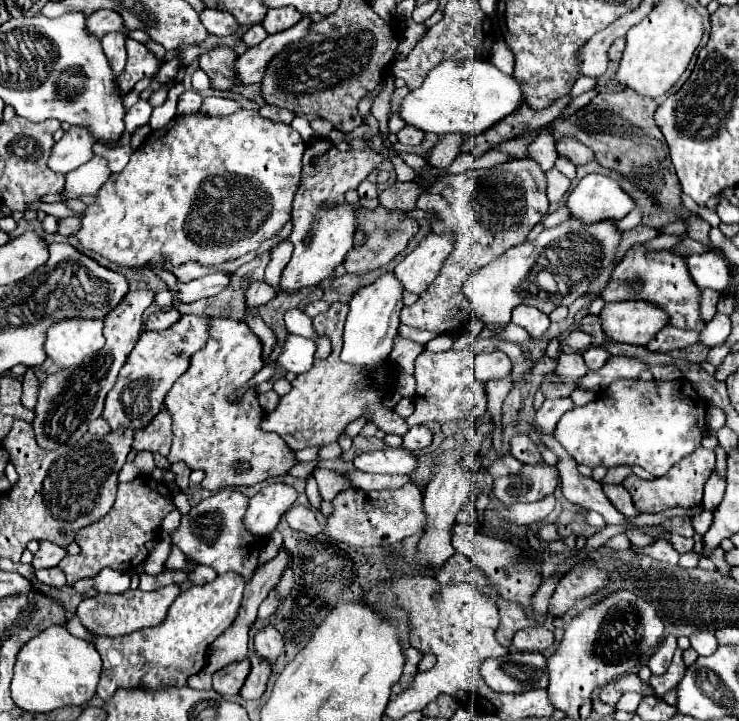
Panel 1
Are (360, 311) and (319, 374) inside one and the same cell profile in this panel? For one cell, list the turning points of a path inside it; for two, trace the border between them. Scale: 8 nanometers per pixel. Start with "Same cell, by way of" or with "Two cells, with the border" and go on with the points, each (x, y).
Two cells, with the border (347, 302), (350, 310), (346, 317), (343, 334), (344, 344), (340, 353), (340, 359), (343, 362), (356, 364), (360, 367), (372, 367)

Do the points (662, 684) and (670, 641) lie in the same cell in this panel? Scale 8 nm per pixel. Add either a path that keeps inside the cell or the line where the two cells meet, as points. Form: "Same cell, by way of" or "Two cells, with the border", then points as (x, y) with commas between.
Two cells, with the border (653, 675), (662, 676), (665, 672), (667, 672), (667, 670), (670, 668), (673, 656), (675, 655), (676, 649), (678, 647)

